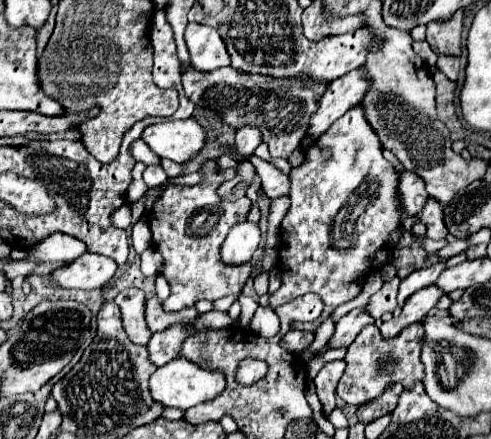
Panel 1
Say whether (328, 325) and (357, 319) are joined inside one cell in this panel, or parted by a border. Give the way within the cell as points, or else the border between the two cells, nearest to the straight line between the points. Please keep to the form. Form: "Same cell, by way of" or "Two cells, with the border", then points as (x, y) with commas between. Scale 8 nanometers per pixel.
Two cells, with the border (316, 354), (322, 347), (325, 347), (327, 345), (327, 342), (329, 342), (331, 336), (333, 336), (336, 326), (336, 320)

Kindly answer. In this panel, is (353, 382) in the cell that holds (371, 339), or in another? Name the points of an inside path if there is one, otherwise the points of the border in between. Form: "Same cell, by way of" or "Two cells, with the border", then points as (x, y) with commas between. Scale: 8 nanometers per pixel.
Same cell, by way of (365, 365)

